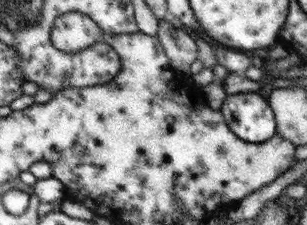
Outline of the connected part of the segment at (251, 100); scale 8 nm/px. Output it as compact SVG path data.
M258 92L227 95L219 111L231 132L249 144L266 142L277 135L273 110Z

